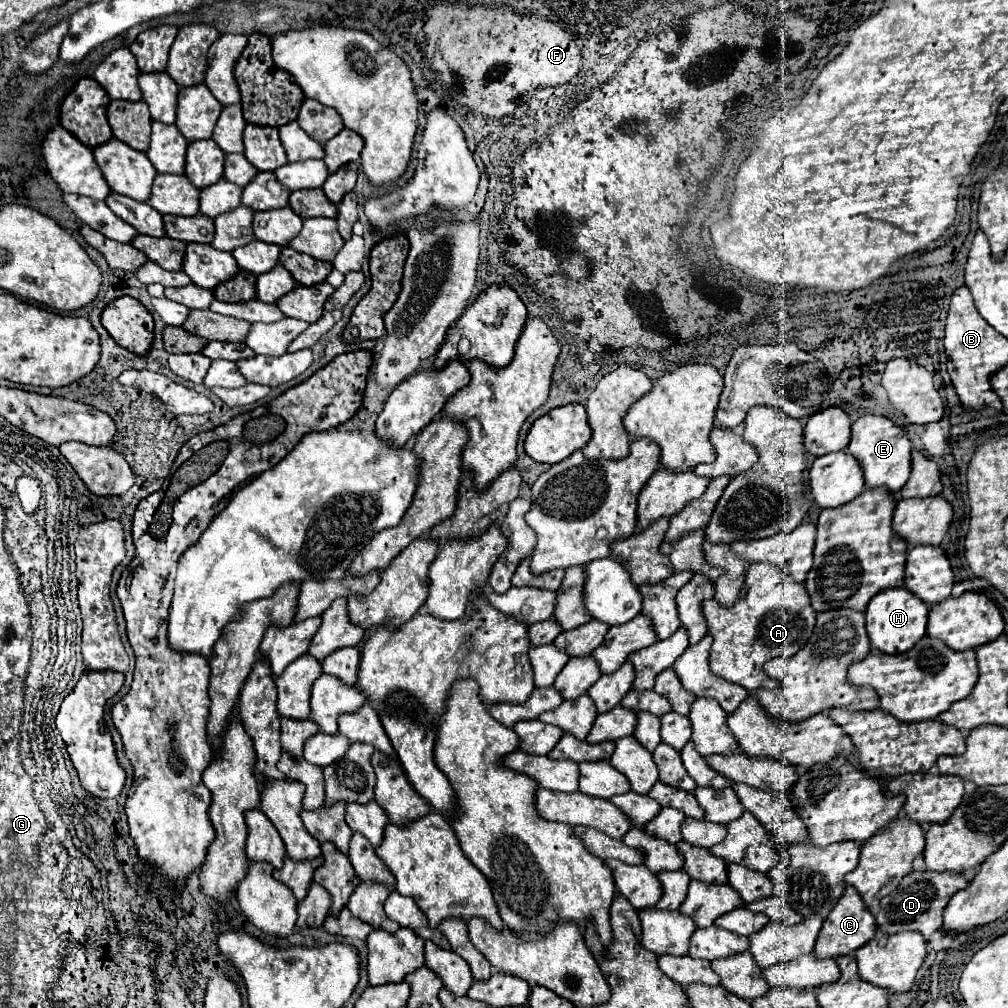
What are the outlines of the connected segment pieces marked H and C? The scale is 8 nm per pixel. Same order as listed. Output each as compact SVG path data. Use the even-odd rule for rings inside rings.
M905 586L887 588L875 594L875 600L871 600L871 604L867 604L867 610L865 610L867 634L871 640L871 646L887 654L907 652L925 636L927 614L929 614L929 606L923 604L923 600L919 600L917 596L913 596Z
M847 886L841 900L835 904L831 914L823 922L823 928L815 942L815 954L817 954L817 958L837 958L837 956L851 954L857 948L861 948L863 942L869 942L875 936L875 930L877 930L875 918L869 912L869 908L865 906L863 898L859 896L859 892L853 886Z

